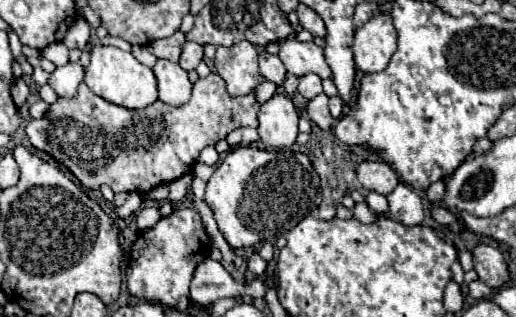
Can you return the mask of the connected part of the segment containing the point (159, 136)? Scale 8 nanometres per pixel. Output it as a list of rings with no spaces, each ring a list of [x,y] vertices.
[[[210,73],[206,79],[198,79],[192,87],[190,101],[176,109],[170,105],[164,105],[162,101],[156,101],[146,109],[130,111],[130,109],[112,105],[102,97],[96,97],[86,87],[86,83],[80,83],[78,93],[72,99],[58,97],[42,119],[38,121],[32,119],[26,125],[26,137],[34,149],[48,153],[60,165],[64,165],[82,183],[84,189],[98,191],[100,185],[108,185],[114,193],[120,193],[120,191],[148,193],[162,183],[170,183],[174,179],[180,179],[184,173],[192,173],[192,165],[198,161],[204,147],[216,145],[220,139],[226,139],[226,135],[238,127],[256,127],[258,109],[260,109],[260,103],[256,101],[254,93],[230,99],[226,93],[224,79],[216,73]]]

